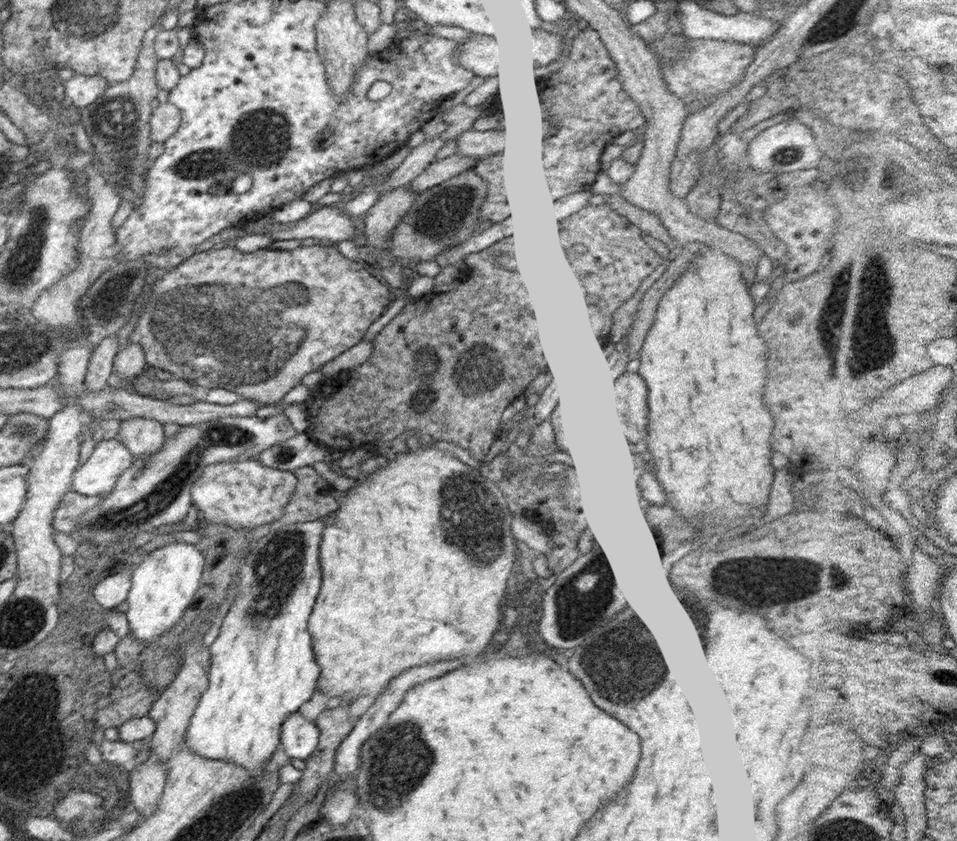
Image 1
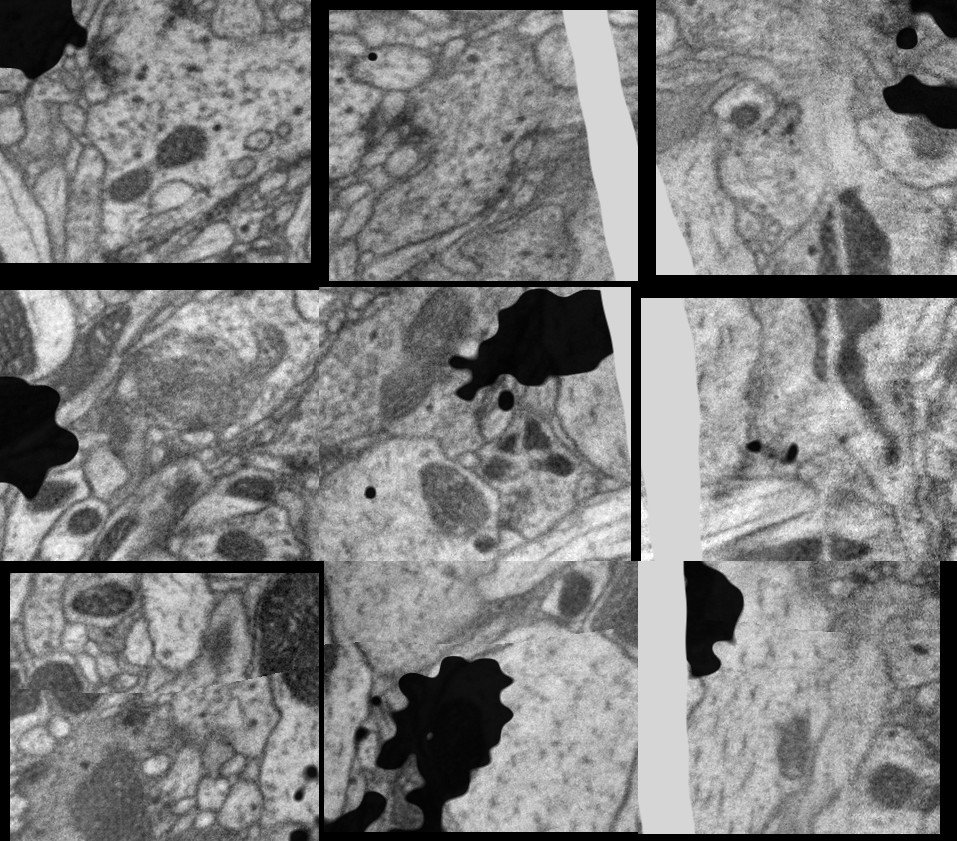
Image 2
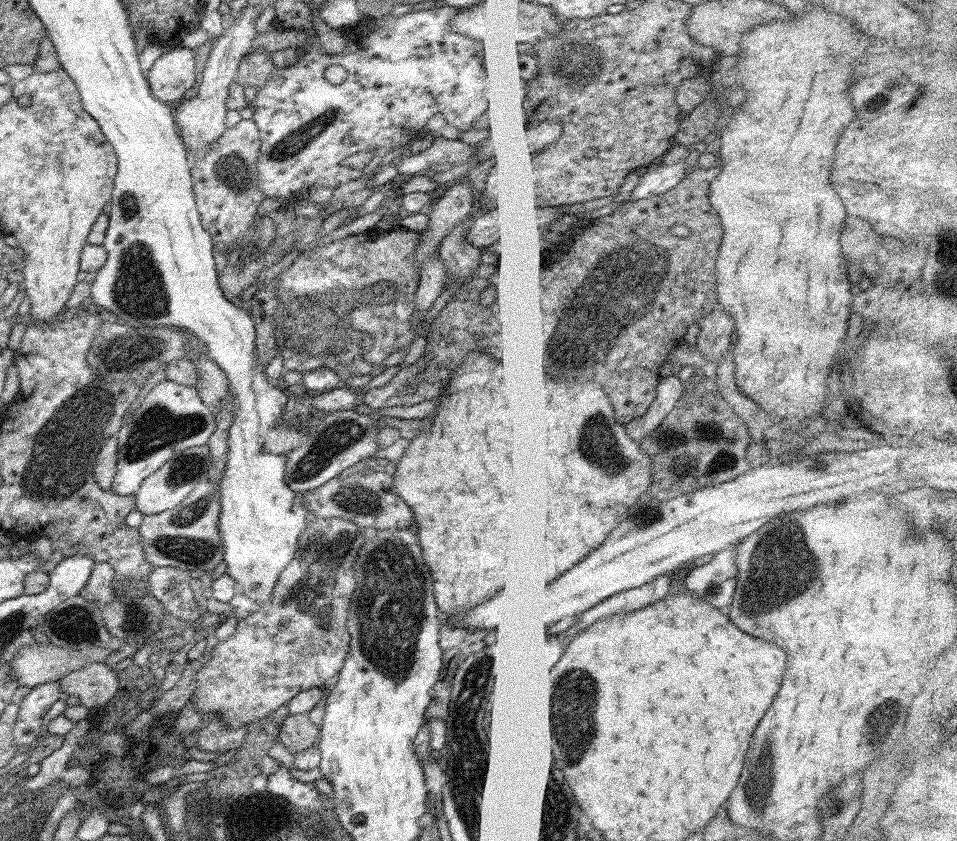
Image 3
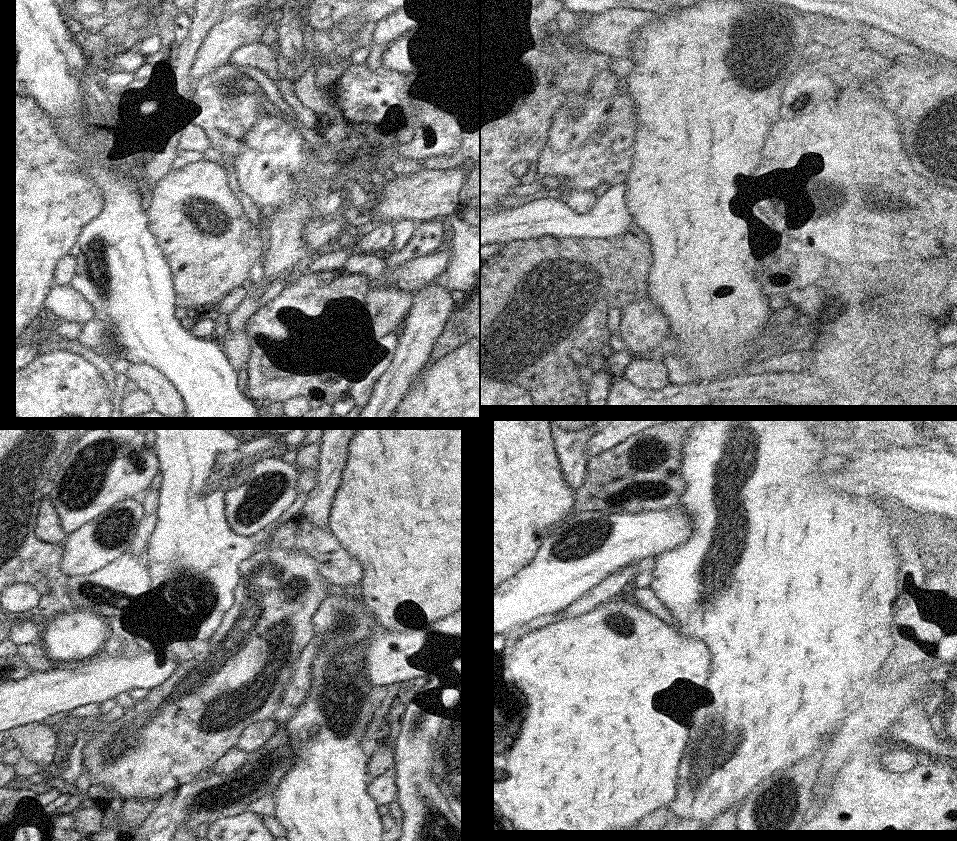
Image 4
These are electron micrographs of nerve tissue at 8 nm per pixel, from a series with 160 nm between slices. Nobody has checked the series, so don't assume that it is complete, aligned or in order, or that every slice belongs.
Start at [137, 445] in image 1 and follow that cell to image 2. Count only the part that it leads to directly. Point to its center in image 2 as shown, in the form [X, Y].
[107, 475]

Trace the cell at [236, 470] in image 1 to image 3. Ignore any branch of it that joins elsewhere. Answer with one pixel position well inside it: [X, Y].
[367, 488]

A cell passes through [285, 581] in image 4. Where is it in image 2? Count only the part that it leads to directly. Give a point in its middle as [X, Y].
[234, 699]

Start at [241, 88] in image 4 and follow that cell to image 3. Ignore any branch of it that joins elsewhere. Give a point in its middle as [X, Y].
[255, 69]

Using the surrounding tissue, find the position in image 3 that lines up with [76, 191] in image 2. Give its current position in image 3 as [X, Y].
[222, 160]

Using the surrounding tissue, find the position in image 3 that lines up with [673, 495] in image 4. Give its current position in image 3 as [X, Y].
[734, 473]

